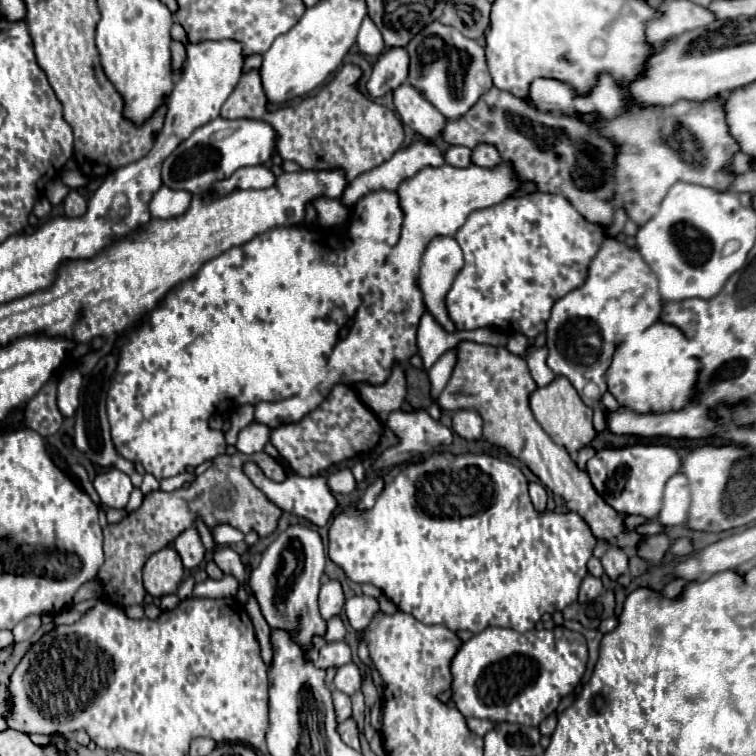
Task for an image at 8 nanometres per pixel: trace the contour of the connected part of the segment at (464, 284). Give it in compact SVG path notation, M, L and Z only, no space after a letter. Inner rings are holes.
M547 192L513 196L497 206L475 210L455 236L459 236L465 266L445 296L445 308L457 330L503 328L507 332L525 334L529 340L545 330L553 302L581 286L591 258L605 240L601 226L587 222L567 198Z

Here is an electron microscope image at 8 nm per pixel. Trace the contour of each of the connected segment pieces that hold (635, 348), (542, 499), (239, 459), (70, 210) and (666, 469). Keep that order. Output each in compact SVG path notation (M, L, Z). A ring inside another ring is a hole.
M661 322L653 324L639 338L621 342L607 374L609 392L619 400L619 404L627 404L639 414L679 410L689 404L689 398L695 394L697 360L679 354L679 350L685 348L685 342L685 336L675 326Z
M531 482L529 484L529 494L531 494L531 502L537 510L545 510L545 504L547 504L547 490L543 484L539 482Z
M257 452L257 454L221 454L217 458L213 458L211 466L201 472L193 484L189 488L181 488L181 490L173 490L173 492L163 492L163 490L155 490L149 492L143 500L143 504L127 514L121 522L117 524L107 524L103 528L105 534L105 564L103 564L103 572L99 570L97 580L101 582L103 590L103 598L119 608L127 608L127 606L143 606L143 598L145 598L145 588L141 586L141 568L147 562L147 558L169 546L183 530L191 528L195 518L201 516L205 520L207 526L213 526L213 522L229 522L231 526L239 528L243 534L249 534L251 530L259 534L259 538L267 538L277 530L277 524L283 516L283 510L273 504L243 472L243 464L245 462L255 462L263 474L273 480L273 482L283 482L287 478L285 468L279 464L279 460L275 460L273 456L265 454L265 452Z
M71 190L67 194L67 198L63 200L63 208L65 208L65 216L69 216L69 218L81 216L87 210L87 198L83 194L79 194L77 190Z
M629 446L629 448L605 448L599 450L587 462L587 474L591 478L597 494L617 512L631 516L639 514L647 520L653 520L661 510L661 494L665 482L679 472L681 458L671 446Z

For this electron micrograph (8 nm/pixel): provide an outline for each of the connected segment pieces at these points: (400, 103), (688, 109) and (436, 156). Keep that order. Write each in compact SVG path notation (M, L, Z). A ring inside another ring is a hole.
M415 86L395 88L393 104L401 122L429 140L435 138L445 126L445 116Z
M711 98L709 102L677 102L677 106L669 108L629 110L629 114L625 114L625 118L617 118L617 122L603 122L603 126L599 128L601 134L609 134L609 138L617 142L617 198L613 198L613 204L625 208L629 218L643 226L649 218L653 218L667 190L677 180L709 186L715 190L727 190L733 180L731 158L739 150L739 146L737 142L733 142L733 138L729 138L725 114L721 108L721 98ZM725 166L729 166L731 170L725 172Z
M413 142L409 148L397 150L389 162L359 174L345 190L341 202L345 206L353 206L361 196L375 190L397 190L399 184L411 176L415 176L421 168L441 166L443 156L433 142Z

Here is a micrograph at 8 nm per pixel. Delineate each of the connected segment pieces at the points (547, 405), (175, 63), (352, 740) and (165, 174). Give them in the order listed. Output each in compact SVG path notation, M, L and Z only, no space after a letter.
M557 376L551 384L537 388L529 396L529 404L531 404L533 416L541 424L541 428L553 438L553 442L557 442L559 446L567 448L569 452L587 446L595 438L593 410L581 402L577 390L573 390L573 386L569 386L567 378Z
M173 40L171 42L171 70L173 70L173 74L183 72L185 60L187 60L187 46L183 42Z
M353 718L345 720L339 724L339 730L341 730L341 738L347 746L355 748L355 750L361 750L361 740L359 740L359 728L357 728L357 722Z
M215 118L205 126L197 128L185 142L181 142L163 162L161 178L171 190L187 190L191 194L207 192L213 182L229 178L243 166L265 164L273 156L275 134L267 122L257 120L225 120Z

